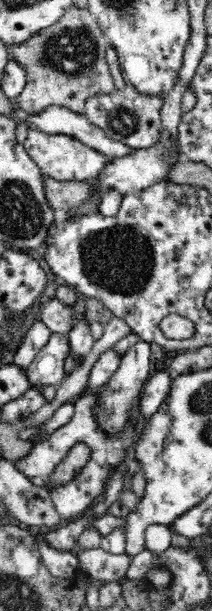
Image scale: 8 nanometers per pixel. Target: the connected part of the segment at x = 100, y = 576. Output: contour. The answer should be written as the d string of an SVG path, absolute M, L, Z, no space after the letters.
M101 547L81 552L79 560L93 579L103 583L123 581L130 564L129 555L112 554Z

